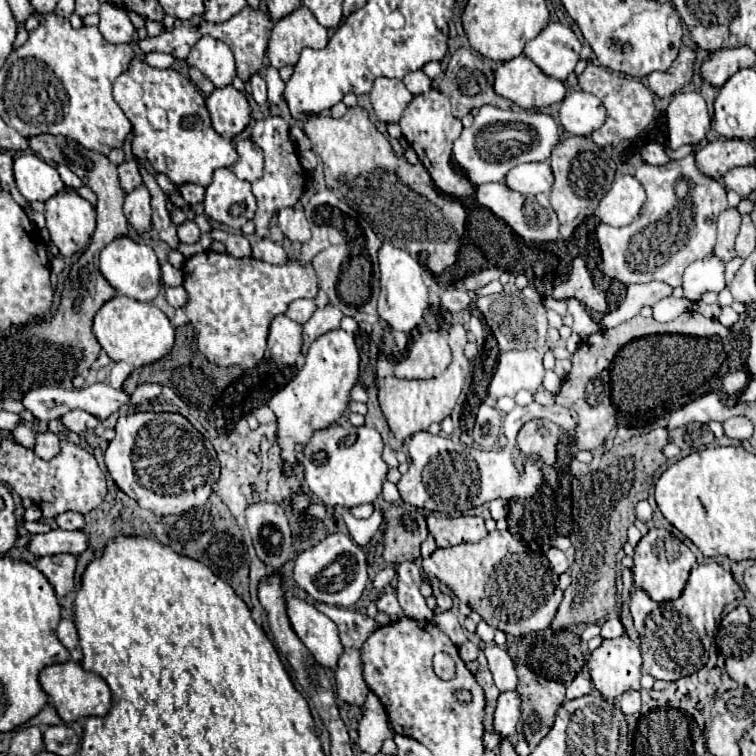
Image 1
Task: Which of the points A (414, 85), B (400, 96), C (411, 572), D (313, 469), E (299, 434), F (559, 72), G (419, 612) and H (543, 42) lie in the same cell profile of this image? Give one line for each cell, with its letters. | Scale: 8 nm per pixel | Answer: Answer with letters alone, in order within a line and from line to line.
A
B
C G
D
E
F H

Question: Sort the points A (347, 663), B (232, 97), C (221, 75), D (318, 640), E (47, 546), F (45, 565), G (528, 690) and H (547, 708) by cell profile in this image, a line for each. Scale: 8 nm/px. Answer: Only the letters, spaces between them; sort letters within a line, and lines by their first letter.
A
B
C
D
E
F
G H

